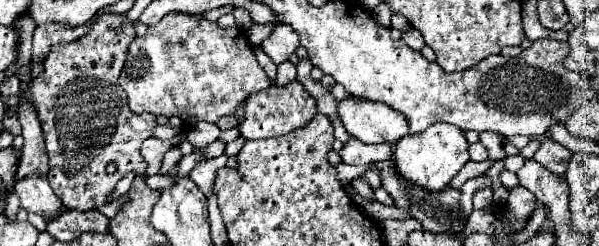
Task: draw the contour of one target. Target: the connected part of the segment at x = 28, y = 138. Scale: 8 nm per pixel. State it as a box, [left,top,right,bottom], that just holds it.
[17,95,49,179]

